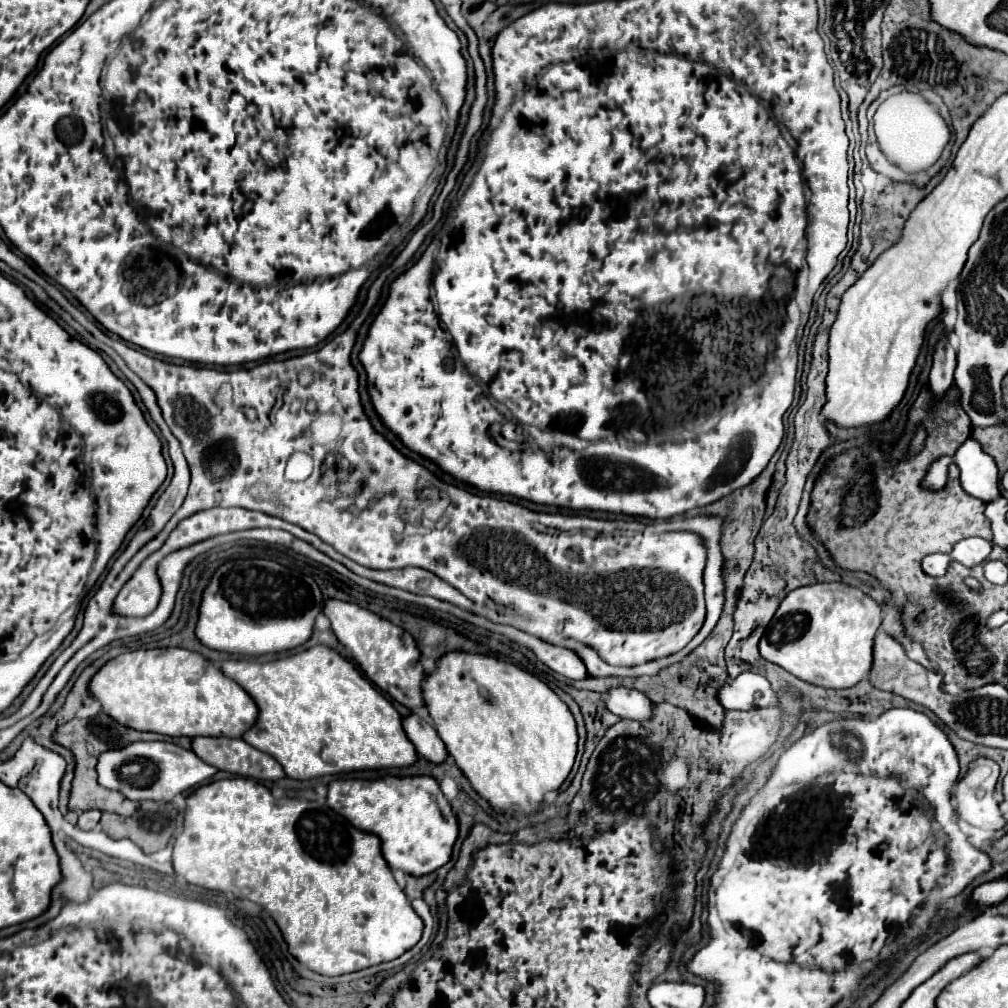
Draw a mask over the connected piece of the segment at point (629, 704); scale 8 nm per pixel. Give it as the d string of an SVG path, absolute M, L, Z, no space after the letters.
M610 688L604 698L606 708L622 720L650 720L652 702L634 688Z

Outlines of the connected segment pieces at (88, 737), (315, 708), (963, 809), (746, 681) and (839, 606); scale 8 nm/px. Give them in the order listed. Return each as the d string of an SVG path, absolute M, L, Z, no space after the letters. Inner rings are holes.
M96 714L94 718L88 718L88 720L70 720L66 722L64 726L58 726L56 732L54 732L54 742L68 748L76 760L76 770L74 770L74 794L70 794L70 802L68 802L68 808L70 810L78 810L78 812L84 812L84 810L100 810L100 812L116 812L120 816L132 816L140 804L138 802L130 802L126 800L120 792L114 792L114 790L106 790L102 788L98 782L96 782L96 762L98 762L98 756L104 752L104 750L116 750L120 746L126 746L126 744L132 744L136 740L164 740L162 734L152 734L152 732L138 732L138 730L132 730L132 728L126 728L122 724L118 724L116 720L112 720L110 716L106 714Z
M318 644L268 664L250 658L224 660L220 668L228 678L236 680L236 684L240 684L258 706L258 720L254 728L244 732L242 740L278 760L290 778L308 780L338 772L400 768L418 760L414 744L404 734L402 716L392 702L386 700L346 658L328 646Z
M976 758L964 778L954 786L952 800L956 804L956 814L972 826L984 830L1000 830L1006 820L994 800L994 786L998 780L998 764L990 758Z
M742 672L738 678L724 684L718 694L726 710L750 710L778 706L776 692L770 682L754 672Z
M822 582L792 590L778 606L764 636L760 638L760 654L764 660L782 666L796 678L822 686L822 688L852 688L858 684L872 666L874 634L882 622L880 606L864 592L850 588L842 582Z

